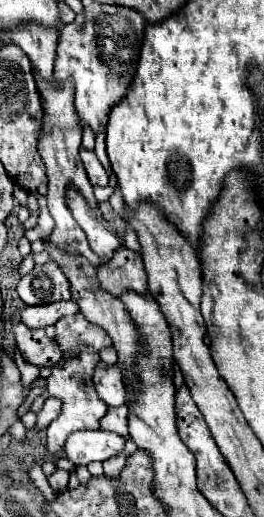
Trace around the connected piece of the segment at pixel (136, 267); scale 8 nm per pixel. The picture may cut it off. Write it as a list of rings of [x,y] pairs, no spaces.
[[[128,248],[118,250],[110,264],[98,268],[98,280],[100,280],[100,286],[114,296],[120,296],[128,288],[138,294],[148,292],[142,256],[140,252],[134,252]]]

